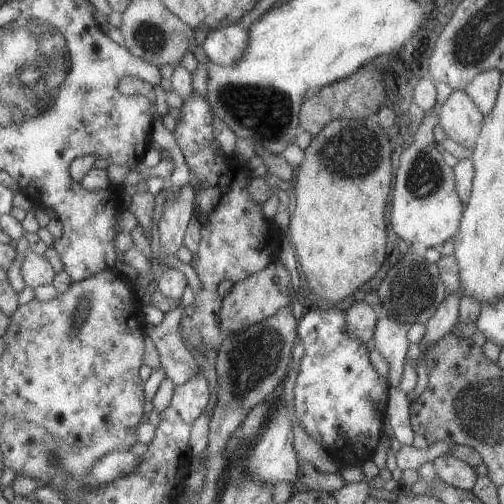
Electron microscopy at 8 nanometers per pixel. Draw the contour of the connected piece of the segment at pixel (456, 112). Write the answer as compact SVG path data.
M453 91L441 106L438 121L447 138L473 150L484 118L480 108L466 92Z

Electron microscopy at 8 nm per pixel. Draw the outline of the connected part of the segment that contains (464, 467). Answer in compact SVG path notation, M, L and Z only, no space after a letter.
M452 453L444 454L433 460L435 472L446 484L471 491L478 480L476 468L460 460Z

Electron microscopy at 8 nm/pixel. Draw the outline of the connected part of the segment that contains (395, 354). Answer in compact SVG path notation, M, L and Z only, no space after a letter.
M390 314L380 318L376 324L374 334L375 350L378 350L389 364L389 380L392 384L401 383L404 364L406 364L406 354L410 342L406 337L408 327Z

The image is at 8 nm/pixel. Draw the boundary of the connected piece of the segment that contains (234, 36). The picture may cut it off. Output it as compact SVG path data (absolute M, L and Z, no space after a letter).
M238 23L212 30L204 41L203 50L210 62L218 66L234 66L248 48L248 31Z

